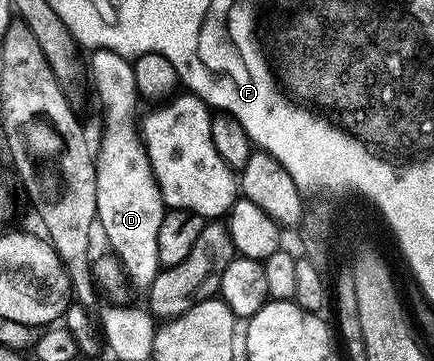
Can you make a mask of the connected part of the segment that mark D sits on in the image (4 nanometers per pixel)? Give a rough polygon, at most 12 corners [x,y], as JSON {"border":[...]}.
{"border":[[90,57],[103,105],[97,226],[132,287],[161,269],[165,207],[133,62]]}

